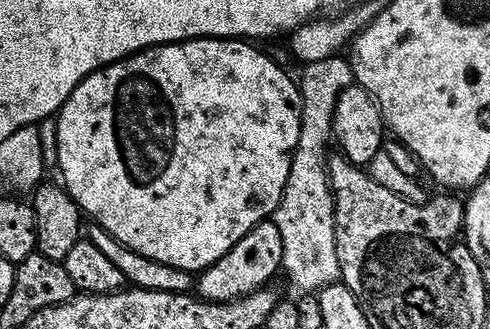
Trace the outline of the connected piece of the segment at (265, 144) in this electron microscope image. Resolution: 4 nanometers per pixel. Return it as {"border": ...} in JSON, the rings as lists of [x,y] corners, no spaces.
{"border":[[[186,40],[182,44],[166,44],[159,48],[153,48],[146,52],[138,52],[135,56],[129,56],[127,60],[120,60],[116,64],[111,64],[108,68],[102,68],[99,72],[95,72],[92,76],[87,76],[82,83],[77,86],[70,94],[70,98],[64,103],[58,115],[55,117],[56,124],[56,160],[60,163],[60,176],[63,187],[67,189],[69,195],[75,200],[78,208],[85,217],[93,216],[99,227],[107,230],[109,234],[116,239],[119,244],[126,246],[130,250],[134,250],[138,254],[142,254],[146,258],[150,258],[159,264],[165,264],[171,268],[176,268],[180,272],[189,274],[203,274],[218,263],[222,258],[226,258],[226,254],[230,254],[230,250],[234,250],[234,246],[238,246],[238,242],[242,242],[242,238],[246,238],[250,233],[262,223],[265,223],[279,208],[284,191],[286,190],[286,182],[290,178],[290,170],[292,169],[292,158],[296,154],[296,148],[300,145],[300,130],[302,127],[302,112],[298,107],[298,88],[292,85],[292,80],[267,56],[264,52],[259,52],[259,47],[253,46],[248,42],[238,40]]]}

